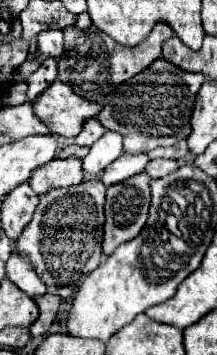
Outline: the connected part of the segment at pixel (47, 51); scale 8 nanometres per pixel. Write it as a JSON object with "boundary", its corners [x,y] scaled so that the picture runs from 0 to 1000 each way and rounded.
{"boundary":[[[235,79],[235,85],[207,85],[171,101],[171,163],[180,158],[244,158],[244,163],[272,163],[281,146],[290,146],[290,90],[263,85],[263,79]]]}

